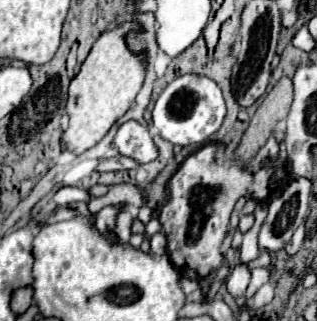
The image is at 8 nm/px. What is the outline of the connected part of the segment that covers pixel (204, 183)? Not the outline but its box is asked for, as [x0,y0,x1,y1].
[159,143,295,279]

